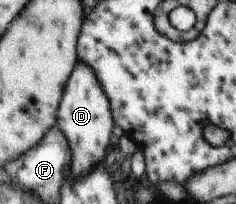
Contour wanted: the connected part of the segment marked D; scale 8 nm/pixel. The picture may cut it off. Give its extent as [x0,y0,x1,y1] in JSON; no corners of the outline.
[56,61,115,180]

